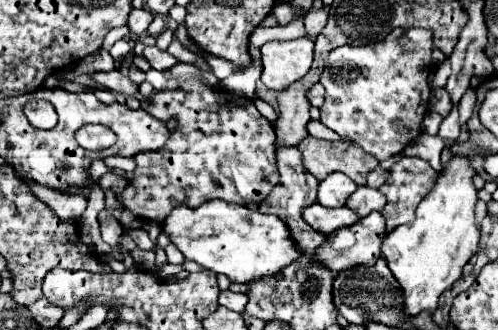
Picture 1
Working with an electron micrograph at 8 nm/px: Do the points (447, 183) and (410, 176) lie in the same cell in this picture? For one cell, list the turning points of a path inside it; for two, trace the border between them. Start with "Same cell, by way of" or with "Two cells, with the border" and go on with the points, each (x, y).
Two cells, with the border (386, 234), (391, 234), (397, 227), (409, 224), (415, 220), (417, 207), (437, 184), (438, 174)

